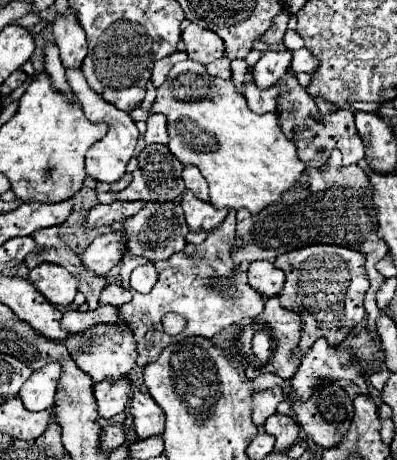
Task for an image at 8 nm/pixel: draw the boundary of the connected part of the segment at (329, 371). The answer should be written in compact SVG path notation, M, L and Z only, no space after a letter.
M320 338L308 350L290 382L290 400L304 402L310 398L316 386L338 380L352 380L356 386L360 386L361 394L369 394L364 378L356 370L356 360L350 358L346 350L338 350L336 346L330 346L326 338Z

